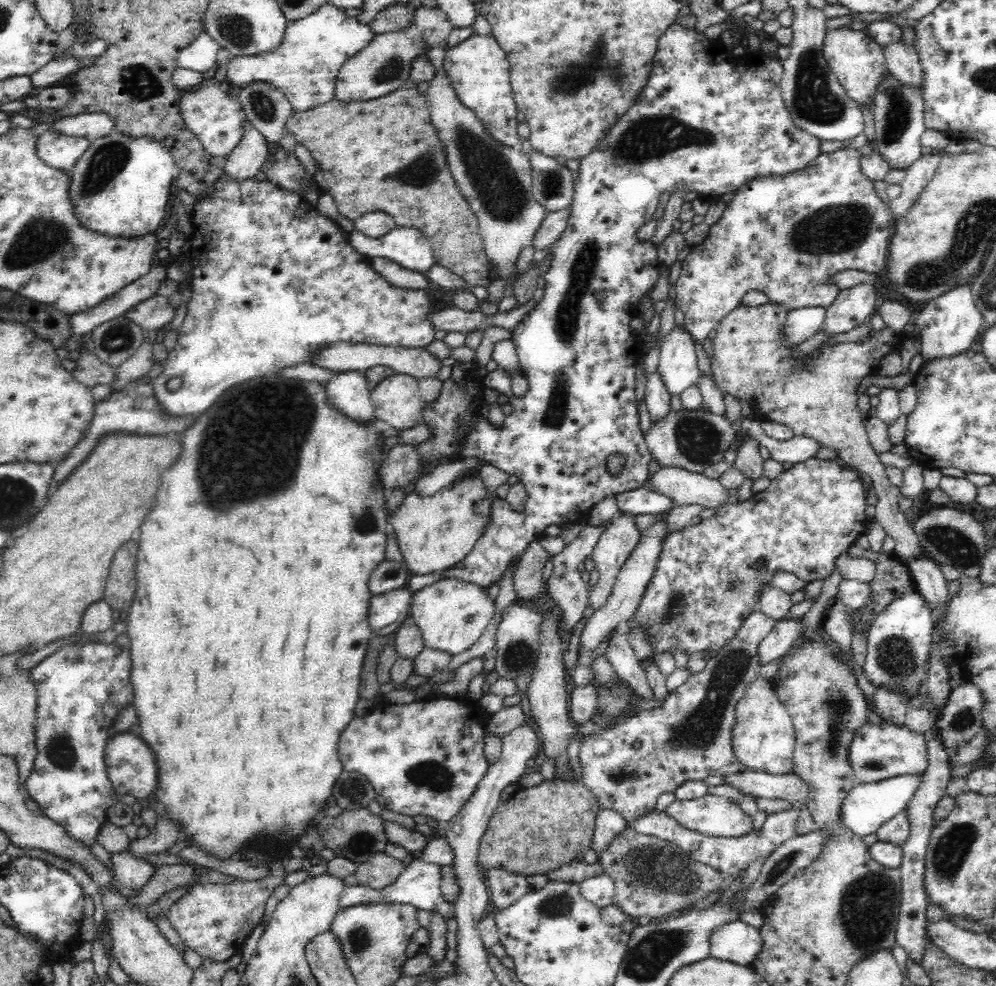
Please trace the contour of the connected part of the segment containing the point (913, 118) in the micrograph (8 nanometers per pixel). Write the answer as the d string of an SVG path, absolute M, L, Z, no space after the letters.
M884 76L882 84L878 86L874 105L872 106L877 151L886 159L891 169L906 170L922 157L921 136L927 129L924 120L924 101L917 90L910 90L909 86L902 86L889 76Z

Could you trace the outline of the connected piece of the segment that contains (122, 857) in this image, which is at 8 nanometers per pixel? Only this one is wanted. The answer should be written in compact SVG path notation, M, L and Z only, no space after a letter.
M127 851L122 854L112 854L115 865L114 877L128 890L140 890L153 873L154 867L147 861L136 860Z

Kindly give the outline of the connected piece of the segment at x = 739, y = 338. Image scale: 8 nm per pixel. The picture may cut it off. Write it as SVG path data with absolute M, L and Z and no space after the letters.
M766 302L756 306L738 305L732 312L728 313L716 327L716 336L711 339L712 351L707 353L710 362L710 374L715 380L716 386L728 396L734 396L736 400L742 400L750 406L754 420L758 422L772 421L784 424L792 428L796 436L815 439L819 447L831 448L836 452L845 465L859 474L868 474L873 481L873 488L877 494L876 512L874 520L880 523L886 534L895 540L893 556L899 560L910 557L922 557L924 553L920 548L919 536L914 532L907 518L898 510L899 487L894 485L886 476L882 459L872 447L868 439L868 431L864 418L865 414L858 407L858 388L868 376L874 375L879 370L880 360L888 352L899 349L903 342L898 331L886 327L883 331L872 332L866 342L836 342L822 343L811 352L799 357L794 357L792 352L798 344L784 343L782 330L786 324L786 316L789 310L782 305Z

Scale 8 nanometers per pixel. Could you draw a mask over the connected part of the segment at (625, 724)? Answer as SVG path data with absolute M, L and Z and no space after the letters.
M762 611L752 612L725 648L706 663L706 668L694 676L688 676L688 680L673 694L669 694L660 707L634 713L636 706L645 699L635 693L635 698L631 697L626 710L618 716L592 714L590 722L599 727L589 735L582 735L578 771L581 774L580 782L598 799L599 810L610 807L618 811L624 819L625 829L630 830L636 820L656 810L656 800L664 792L673 792L686 781L703 781L714 774L738 776L748 770L734 759L731 744L736 706L741 702L748 684L758 678L761 666L759 647L775 624L776 620L768 618Z

